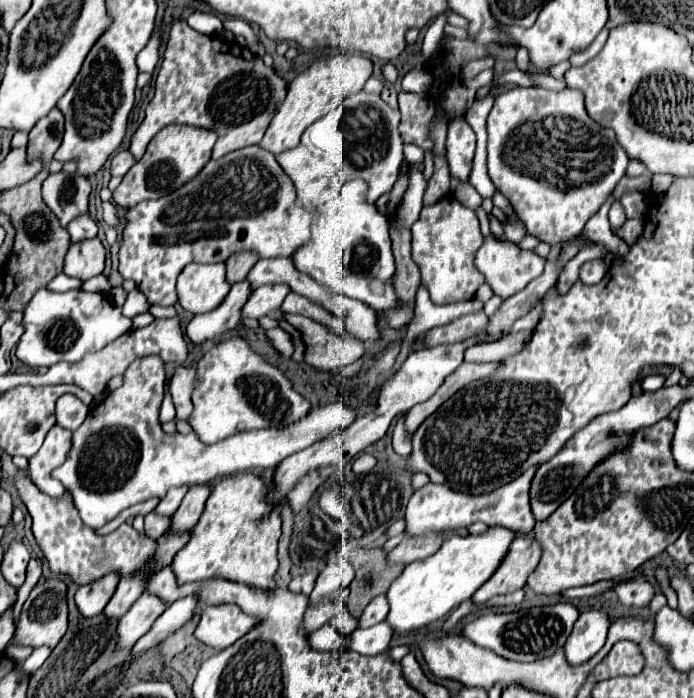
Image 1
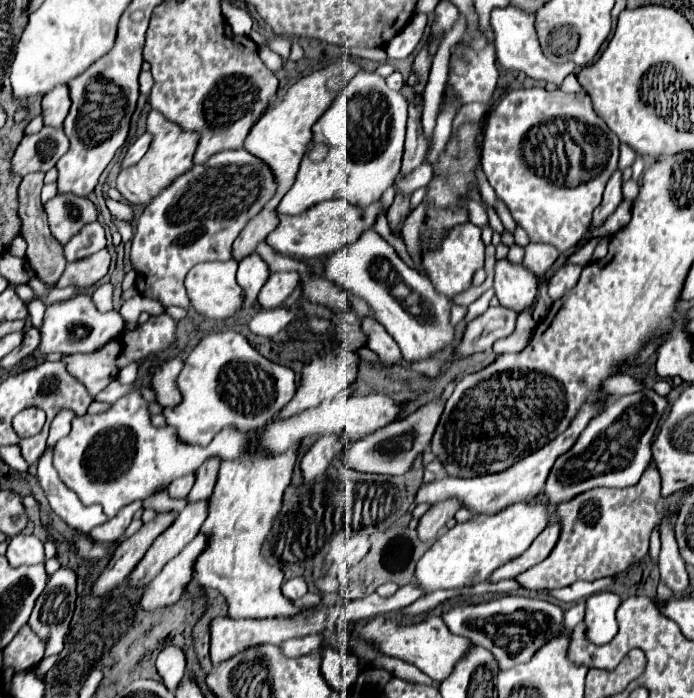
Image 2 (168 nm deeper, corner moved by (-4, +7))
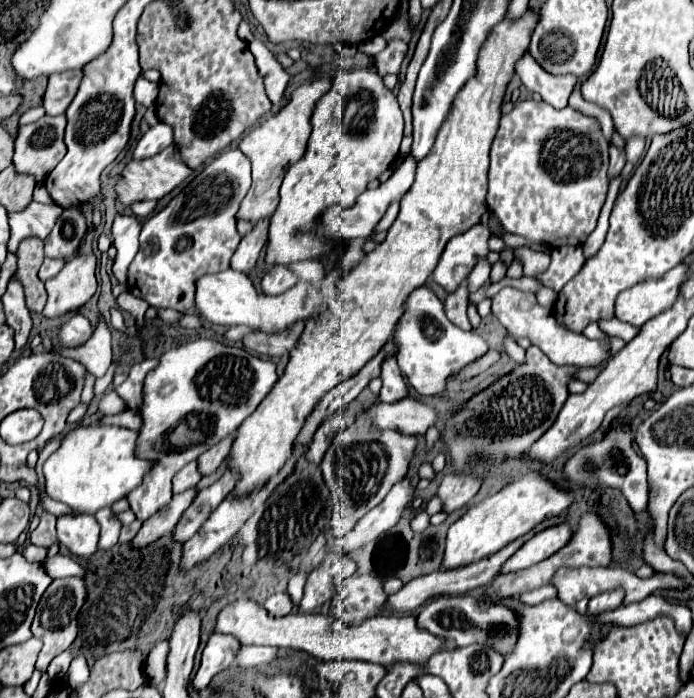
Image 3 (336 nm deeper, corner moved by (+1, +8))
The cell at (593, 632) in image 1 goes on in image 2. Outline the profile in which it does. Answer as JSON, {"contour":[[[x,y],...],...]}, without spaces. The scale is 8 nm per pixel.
{"contour":[[[598,592],[586,600],[584,620],[588,626],[588,640],[592,640],[594,644],[606,644],[616,636],[618,624],[614,614],[620,602],[620,596],[612,592]]]}

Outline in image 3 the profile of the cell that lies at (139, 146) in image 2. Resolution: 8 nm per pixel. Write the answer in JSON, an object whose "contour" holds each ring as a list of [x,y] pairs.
{"contour":[[[157,123],[151,127],[135,145],[133,159],[145,159],[155,153],[159,153],[163,147],[169,147],[173,143],[173,129],[165,123]]]}

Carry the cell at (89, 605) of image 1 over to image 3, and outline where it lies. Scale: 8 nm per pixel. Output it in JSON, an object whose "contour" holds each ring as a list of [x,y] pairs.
{"contour":[[[195,489],[183,491],[179,495],[173,495],[171,503],[165,509],[159,509],[151,519],[147,519],[139,533],[133,537],[131,543],[135,543],[135,547],[147,547],[147,543],[155,543],[155,539],[161,539],[163,535],[169,535],[171,529],[177,525],[181,513],[191,505],[191,501],[195,499]]]}

